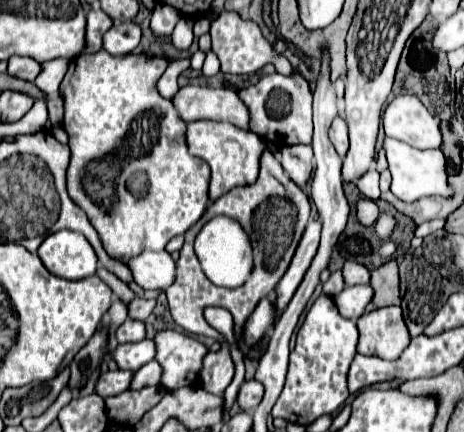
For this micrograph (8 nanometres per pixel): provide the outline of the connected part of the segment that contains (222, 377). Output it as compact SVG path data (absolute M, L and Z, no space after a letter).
M213 329L213 335L209 335L213 339L217 339L221 343L221 349L213 353L213 357L205 357L203 361L203 371L199 375L201 379L201 387L209 393L221 395L225 391L225 387L233 381L233 373L235 373L235 363L231 363L231 353L229 353L229 343L227 339Z

